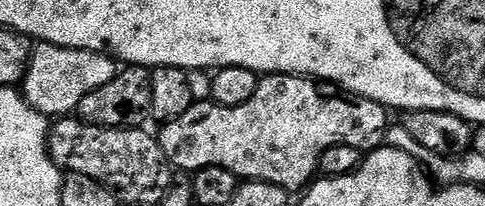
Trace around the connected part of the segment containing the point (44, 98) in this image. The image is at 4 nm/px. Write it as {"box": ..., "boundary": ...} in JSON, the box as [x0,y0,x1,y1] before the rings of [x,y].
{"box":[20,42,119,118],"boundary":[[[38,42],[34,45],[34,53],[30,56],[20,91],[26,101],[47,118],[66,118],[77,113],[80,102],[84,102],[92,90],[100,90],[100,86],[112,82],[119,71],[119,61],[102,52]]]}

